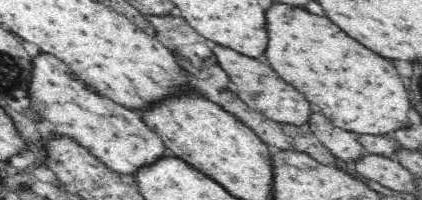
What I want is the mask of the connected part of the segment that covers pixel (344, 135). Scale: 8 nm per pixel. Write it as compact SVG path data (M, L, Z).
M316 109L313 110L306 128L318 137L318 141L324 147L327 147L332 154L345 163L354 165L355 161L363 159L366 155L357 133L349 134L349 132L336 127L331 120L325 118L322 112Z

